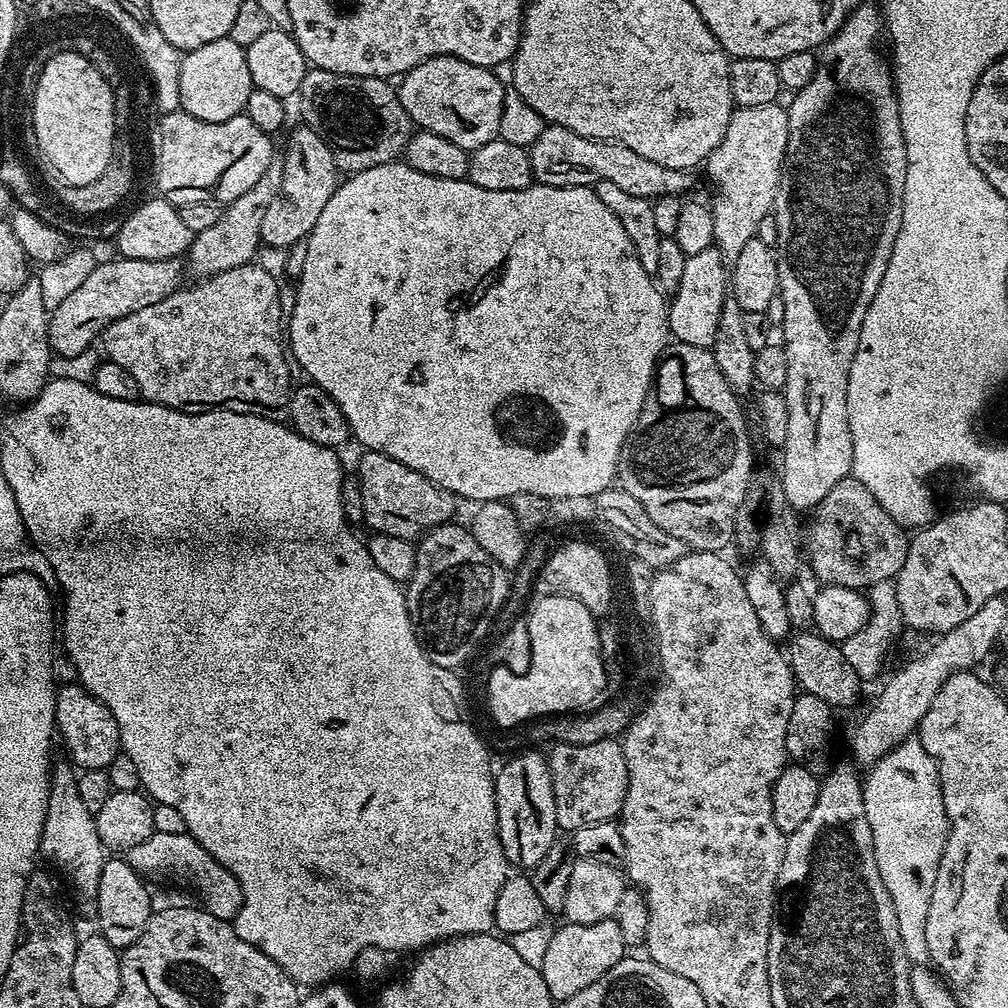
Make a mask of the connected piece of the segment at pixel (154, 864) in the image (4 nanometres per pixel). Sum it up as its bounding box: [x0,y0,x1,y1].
[122,831,242,921]

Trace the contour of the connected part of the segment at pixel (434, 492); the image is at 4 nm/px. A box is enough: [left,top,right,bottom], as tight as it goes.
[359,451,457,541]

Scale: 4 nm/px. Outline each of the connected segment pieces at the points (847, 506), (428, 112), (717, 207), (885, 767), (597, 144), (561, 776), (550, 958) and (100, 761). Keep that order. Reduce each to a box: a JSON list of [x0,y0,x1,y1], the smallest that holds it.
[[806,478,909,590],[398,56,504,154],[708,103,788,266],[863,738,948,966],[528,124,693,200],[546,738,628,834],[540,918,626,1002],[55,682,122,769]]

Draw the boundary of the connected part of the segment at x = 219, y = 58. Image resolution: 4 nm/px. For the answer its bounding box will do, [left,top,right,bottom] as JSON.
[178,38,253,122]

